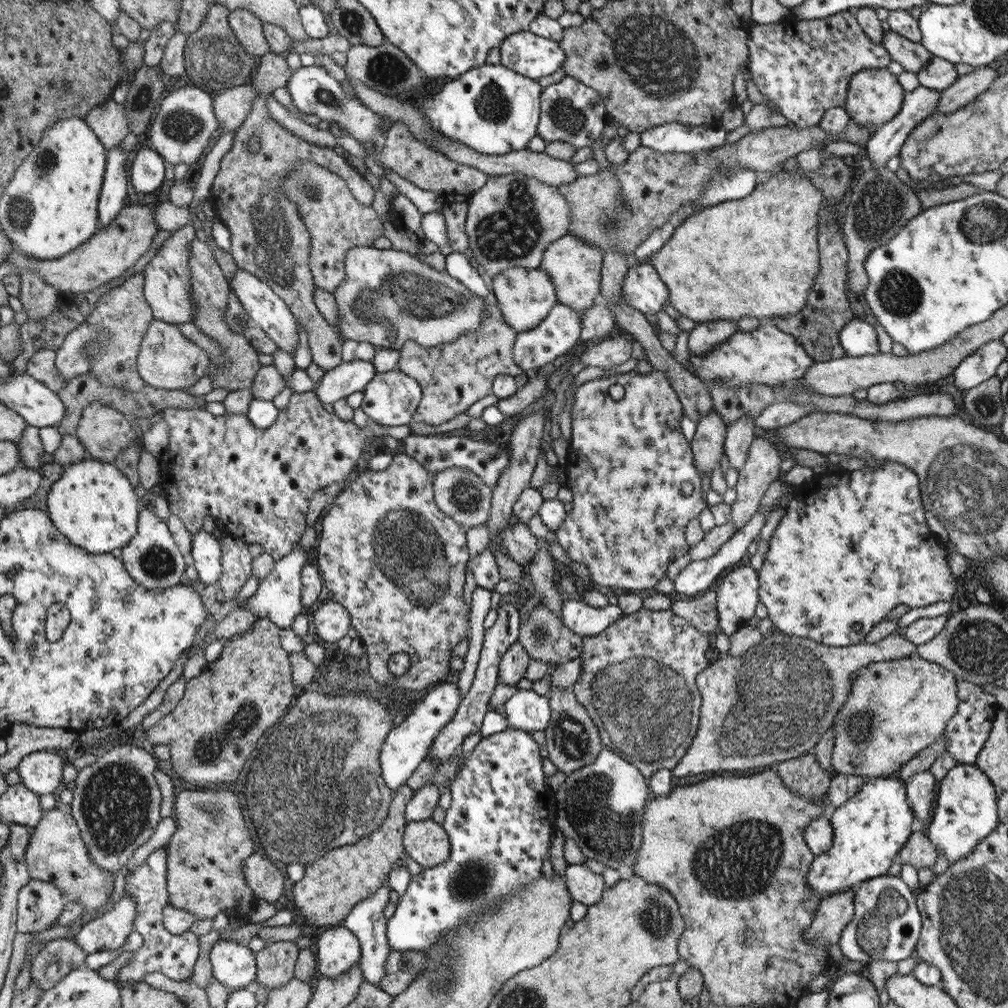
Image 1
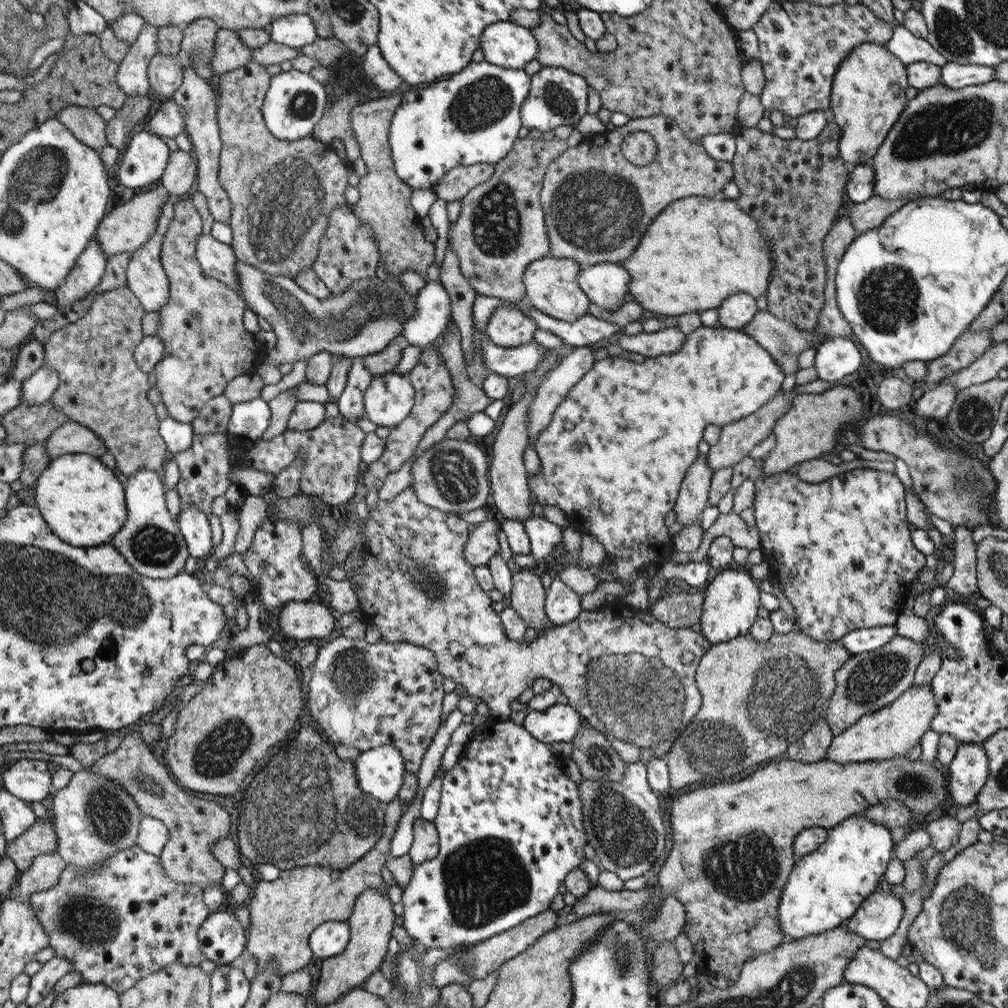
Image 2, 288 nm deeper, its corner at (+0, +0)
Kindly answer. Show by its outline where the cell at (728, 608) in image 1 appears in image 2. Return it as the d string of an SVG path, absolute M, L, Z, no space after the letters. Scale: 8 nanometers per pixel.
M725 568L721 570L713 582L707 584L705 590L705 600L703 600L703 612L701 612L701 632L709 638L711 644L717 642L729 642L735 638L741 638L749 632L753 622L757 620L757 608L761 606L761 596L759 596L759 584L753 576L741 570Z

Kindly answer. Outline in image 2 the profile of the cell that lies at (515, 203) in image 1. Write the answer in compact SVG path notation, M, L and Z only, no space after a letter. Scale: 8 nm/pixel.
M517 138L513 150L495 166L491 178L471 188L459 202L461 212L449 236L459 256L459 270L477 296L491 296L499 302L525 298L523 276L529 264L551 254L541 188L547 168L567 150L565 140Z

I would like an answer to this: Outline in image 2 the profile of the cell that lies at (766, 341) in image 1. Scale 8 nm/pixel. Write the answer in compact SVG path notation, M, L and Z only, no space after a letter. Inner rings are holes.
M697 328L685 336L677 352L645 358L635 364L617 356L607 356L591 366L589 372L569 390L565 400L555 408L549 426L539 434L535 452L541 460L541 474L529 476L531 498L539 506L557 506L565 512L567 522L579 534L587 534L603 548L605 558L599 576L633 584L639 572L649 566L663 566L671 554L671 538L665 526L665 514L675 508L677 490L685 472L697 460L697 444L703 440L707 424L723 428L759 410L771 400L787 376L783 364L773 358L753 336L743 330ZM573 442L581 442L579 450L571 450Z

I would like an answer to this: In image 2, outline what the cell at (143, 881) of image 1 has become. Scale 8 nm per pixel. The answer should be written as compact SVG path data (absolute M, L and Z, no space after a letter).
M133 846L133 848L127 848L123 852L117 852L115 856L109 858L109 862L105 864L105 868L101 868L101 872L95 872L95 874L89 874L89 876L77 876L77 872L73 872L71 866L65 866L65 872L59 880L59 884L47 892L39 892L39 894L33 894L29 904L33 906L33 912L37 914L37 918L41 918L41 926L45 926L45 932L49 936L49 948L55 950L55 956L57 958L67 958L73 962L73 970L77 970L83 978L83 984L105 984L113 990L117 990L119 994L123 992L129 992L139 980L143 980L145 976L153 976L155 972L161 972L173 964L181 964L181 966L193 966L197 968L201 962L203 962L203 956L201 956L201 948L197 948L197 940L195 938L195 932L201 930L201 920L207 918L207 908L203 906L201 902L201 890L191 886L191 888L185 888L185 886L179 886L175 884L169 876L167 876L167 870L163 868L163 862L159 856L155 854L149 854L145 852L141 846Z

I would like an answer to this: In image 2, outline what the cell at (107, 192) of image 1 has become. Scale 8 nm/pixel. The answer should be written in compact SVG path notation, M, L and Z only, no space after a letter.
M97 232L87 242L87 248L79 254L75 266L69 270L67 278L61 282L61 286L55 290L57 304L73 304L85 294L89 294L105 274L107 266L107 254L103 252Z

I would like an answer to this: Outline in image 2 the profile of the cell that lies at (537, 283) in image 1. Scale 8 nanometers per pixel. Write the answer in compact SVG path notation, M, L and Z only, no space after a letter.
M499 302L489 322L485 324L489 342L503 348L529 344L535 330L539 330L537 320L533 320L533 316L529 316L529 312L525 312L515 302Z

